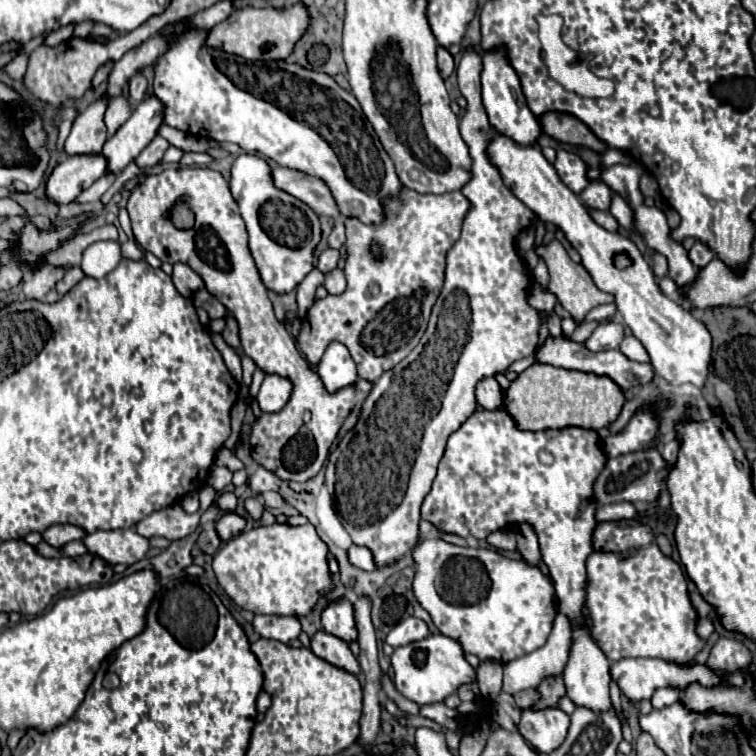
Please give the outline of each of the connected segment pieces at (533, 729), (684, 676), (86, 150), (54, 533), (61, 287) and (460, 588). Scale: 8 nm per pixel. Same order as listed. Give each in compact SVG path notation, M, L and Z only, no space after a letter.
M559 708L547 710L523 710L519 722L521 736L537 750L537 752L553 752L559 748L569 730L569 716Z
M623 658L623 660L613 662L609 672L611 672L611 680L617 682L621 694L627 696L629 700L651 698L651 694L657 688L663 688L663 686L677 686L679 690L683 690L691 682L699 682L703 686L715 686L715 684L721 682L721 676L717 676L705 664L697 664L697 666L685 664L685 666L681 666L681 664L671 664L671 662L665 662L665 660L657 660L657 658Z
M97 98L83 110L73 122L71 134L65 142L65 152L73 154L99 154L107 142L107 126L103 124L103 112L107 110L109 100Z
M55 524L43 532L43 540L49 542L51 546L63 546L71 540L81 540L83 536L85 536L83 528L73 524Z
M75 266L75 268L71 268L65 276L63 276L63 280L61 282L57 282L57 286L55 286L55 290L63 296L65 292L69 292L81 278L83 278L85 274L83 274L83 270L79 268L79 266Z
M441 538L425 540L413 548L413 560L417 564L413 592L417 602L429 612L441 634L457 640L461 648L475 654L479 660L497 660L501 664L521 658L547 642L557 616L555 590L551 580L525 560L513 560L493 548L461 548L447 544Z

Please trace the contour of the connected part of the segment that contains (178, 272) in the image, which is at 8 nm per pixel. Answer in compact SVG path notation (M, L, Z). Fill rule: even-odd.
M181 262L173 266L171 278L173 278L175 288L177 288L185 298L193 298L193 294L195 294L199 288L203 288L201 276L199 276L195 270L191 270L187 264L181 264Z

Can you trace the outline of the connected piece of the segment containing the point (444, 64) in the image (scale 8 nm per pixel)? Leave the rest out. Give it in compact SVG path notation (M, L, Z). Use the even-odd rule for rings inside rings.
M439 46L437 48L437 66L439 66L439 72L441 72L441 78L449 78L451 72L455 70L455 62L453 62L453 56L449 54L447 48Z

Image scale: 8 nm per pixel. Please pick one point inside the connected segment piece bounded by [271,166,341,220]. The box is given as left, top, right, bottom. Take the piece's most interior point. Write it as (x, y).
(311, 190)

